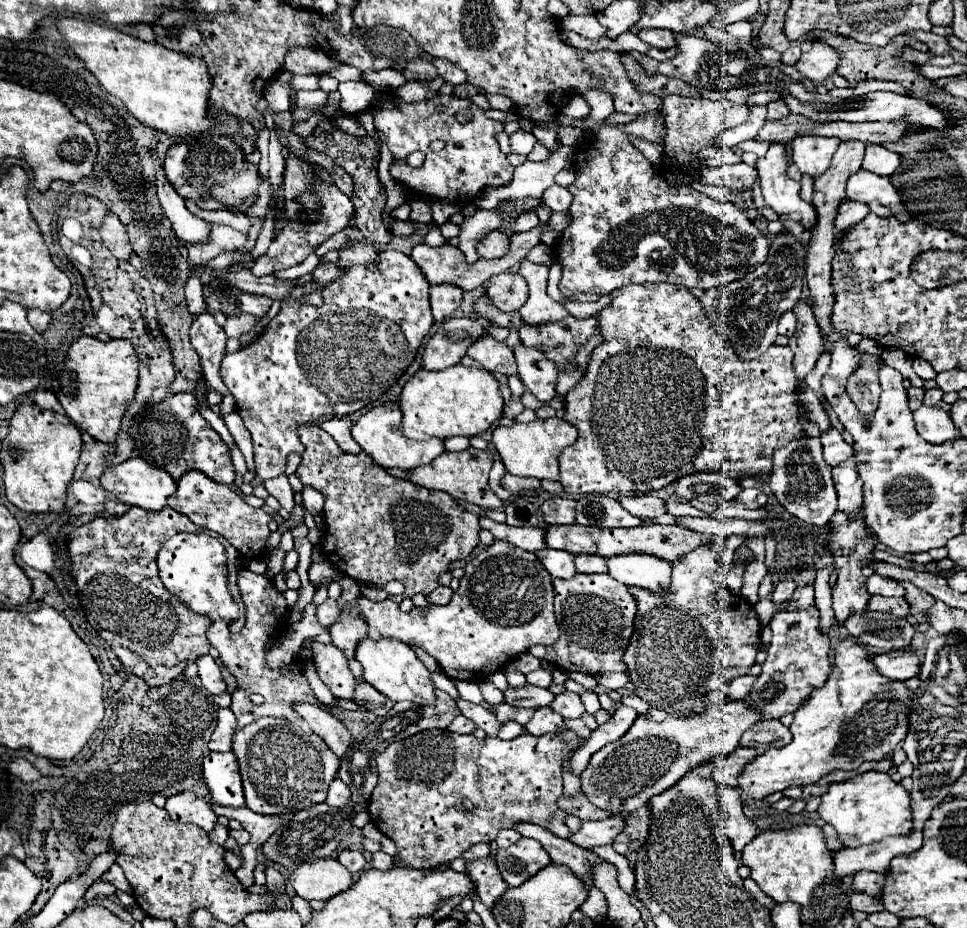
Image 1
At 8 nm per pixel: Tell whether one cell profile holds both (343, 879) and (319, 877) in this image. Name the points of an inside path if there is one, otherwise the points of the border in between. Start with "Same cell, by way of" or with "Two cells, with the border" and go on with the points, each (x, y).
Same cell, by way of (331, 877)

